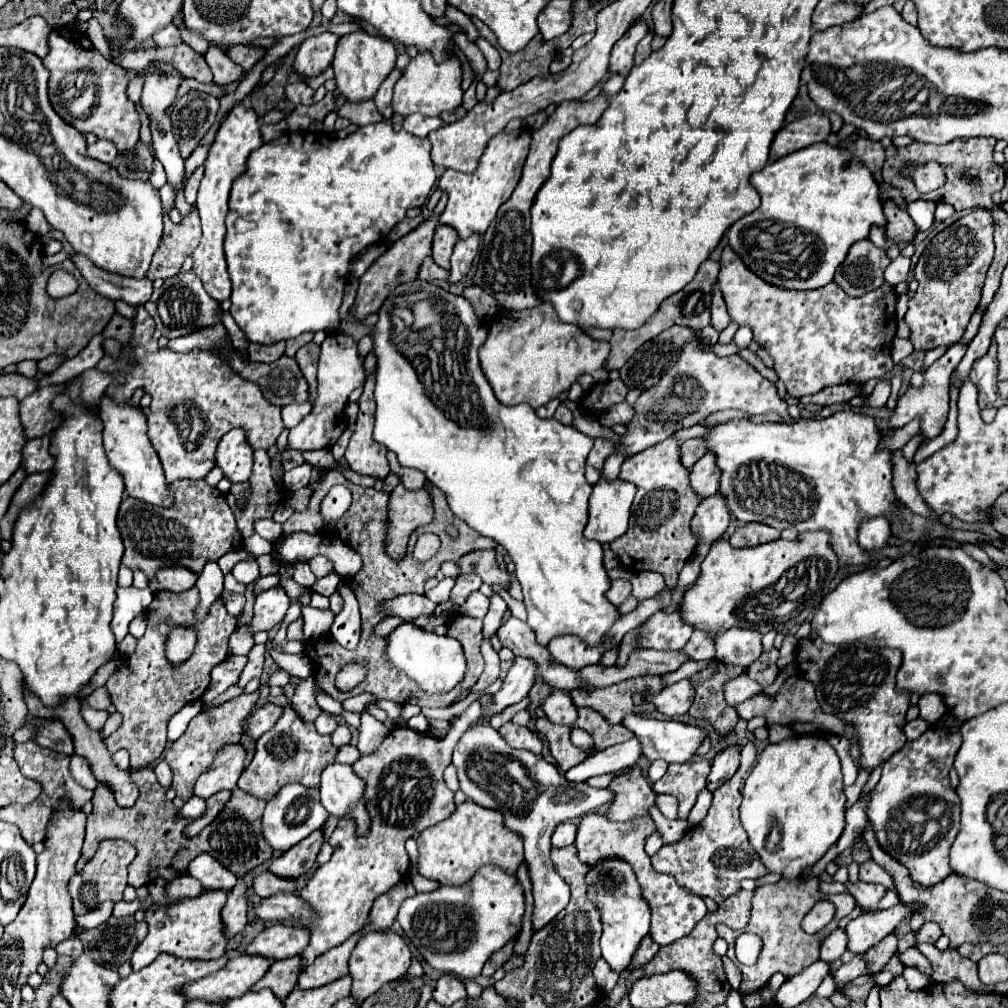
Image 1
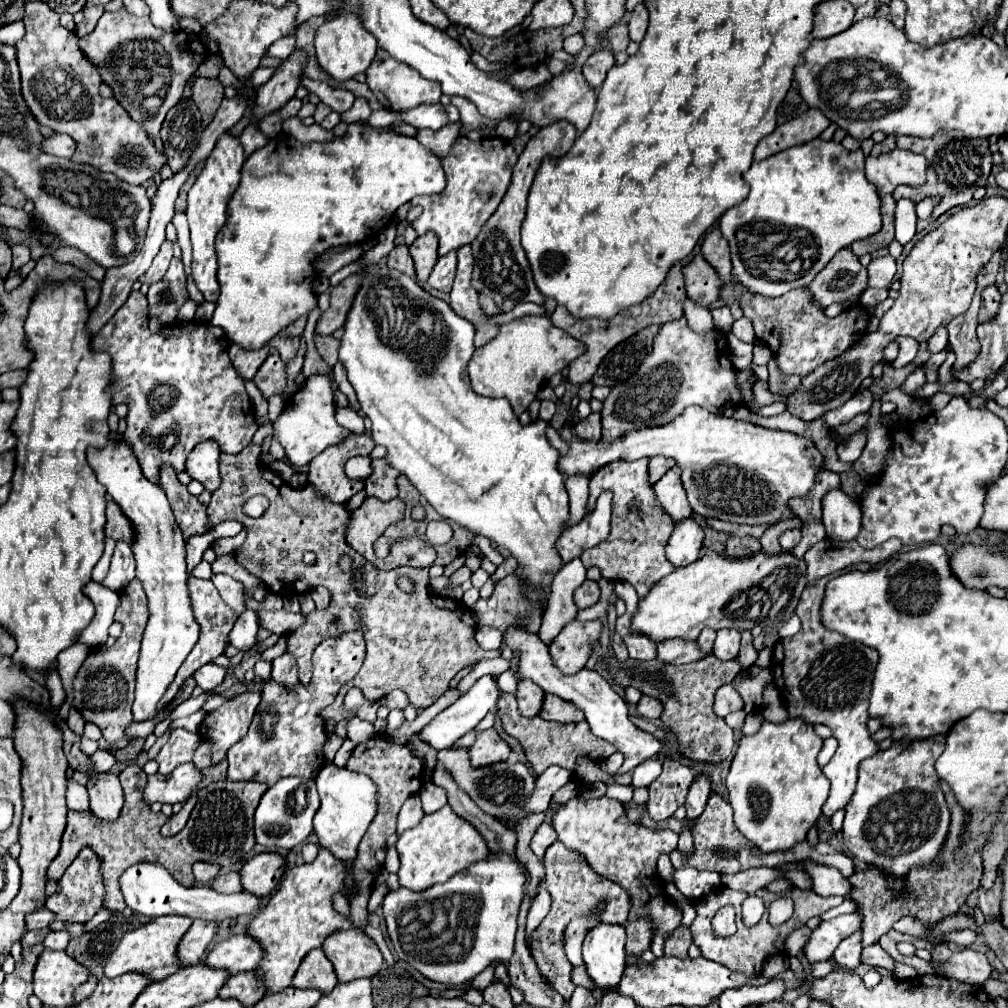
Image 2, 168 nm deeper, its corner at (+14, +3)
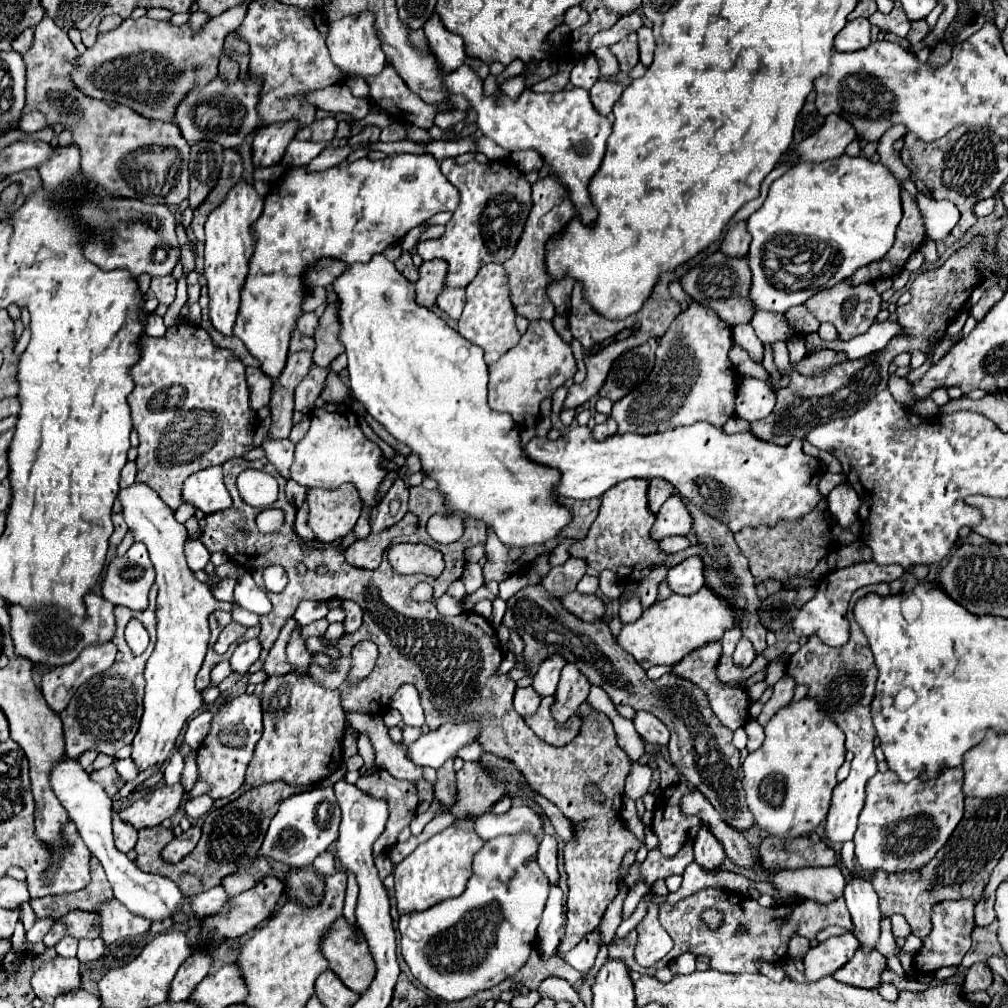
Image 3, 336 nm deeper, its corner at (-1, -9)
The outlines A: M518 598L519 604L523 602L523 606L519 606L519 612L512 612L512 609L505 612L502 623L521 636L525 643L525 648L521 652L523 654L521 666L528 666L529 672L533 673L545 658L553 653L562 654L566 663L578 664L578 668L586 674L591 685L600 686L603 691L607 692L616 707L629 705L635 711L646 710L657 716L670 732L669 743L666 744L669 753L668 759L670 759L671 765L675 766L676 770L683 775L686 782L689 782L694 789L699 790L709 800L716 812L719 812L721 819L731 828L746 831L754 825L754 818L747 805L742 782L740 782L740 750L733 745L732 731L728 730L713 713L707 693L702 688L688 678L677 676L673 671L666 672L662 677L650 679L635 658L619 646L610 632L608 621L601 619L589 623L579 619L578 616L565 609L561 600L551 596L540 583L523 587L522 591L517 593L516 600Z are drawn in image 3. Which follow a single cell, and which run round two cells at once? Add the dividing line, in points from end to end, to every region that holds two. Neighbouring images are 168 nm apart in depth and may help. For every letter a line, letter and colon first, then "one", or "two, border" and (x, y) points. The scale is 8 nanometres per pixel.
A: one

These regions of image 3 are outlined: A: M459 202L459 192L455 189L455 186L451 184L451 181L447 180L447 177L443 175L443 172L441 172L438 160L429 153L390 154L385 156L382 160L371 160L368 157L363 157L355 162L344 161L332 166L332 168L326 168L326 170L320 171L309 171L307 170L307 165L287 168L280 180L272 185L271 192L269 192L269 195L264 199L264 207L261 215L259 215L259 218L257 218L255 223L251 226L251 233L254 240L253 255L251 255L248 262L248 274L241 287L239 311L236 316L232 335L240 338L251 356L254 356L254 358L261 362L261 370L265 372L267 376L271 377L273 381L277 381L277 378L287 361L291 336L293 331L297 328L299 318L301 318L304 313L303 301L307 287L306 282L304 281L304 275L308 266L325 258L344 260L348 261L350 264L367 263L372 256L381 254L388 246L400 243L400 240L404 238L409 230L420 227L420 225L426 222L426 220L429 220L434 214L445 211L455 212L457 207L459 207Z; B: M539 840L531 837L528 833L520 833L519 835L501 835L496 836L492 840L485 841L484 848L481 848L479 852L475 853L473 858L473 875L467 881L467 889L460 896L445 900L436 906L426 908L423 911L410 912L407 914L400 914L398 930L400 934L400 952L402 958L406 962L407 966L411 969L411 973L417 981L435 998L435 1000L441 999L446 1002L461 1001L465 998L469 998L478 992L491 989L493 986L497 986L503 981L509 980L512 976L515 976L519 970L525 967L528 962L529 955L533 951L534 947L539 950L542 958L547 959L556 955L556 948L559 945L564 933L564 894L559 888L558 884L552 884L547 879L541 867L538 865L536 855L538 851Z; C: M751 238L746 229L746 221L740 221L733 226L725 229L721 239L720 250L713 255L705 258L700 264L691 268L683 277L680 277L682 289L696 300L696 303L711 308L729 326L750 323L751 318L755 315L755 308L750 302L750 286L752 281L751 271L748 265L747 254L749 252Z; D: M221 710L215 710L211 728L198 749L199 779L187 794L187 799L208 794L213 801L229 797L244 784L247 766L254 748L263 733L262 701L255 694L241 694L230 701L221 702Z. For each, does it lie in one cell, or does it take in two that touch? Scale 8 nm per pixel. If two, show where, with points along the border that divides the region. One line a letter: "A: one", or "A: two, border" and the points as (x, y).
A: one
B: two, border (550, 883), (545, 905), (537, 926), (535, 945)
C: two, border (719, 250), (728, 257), (745, 257)
D: one

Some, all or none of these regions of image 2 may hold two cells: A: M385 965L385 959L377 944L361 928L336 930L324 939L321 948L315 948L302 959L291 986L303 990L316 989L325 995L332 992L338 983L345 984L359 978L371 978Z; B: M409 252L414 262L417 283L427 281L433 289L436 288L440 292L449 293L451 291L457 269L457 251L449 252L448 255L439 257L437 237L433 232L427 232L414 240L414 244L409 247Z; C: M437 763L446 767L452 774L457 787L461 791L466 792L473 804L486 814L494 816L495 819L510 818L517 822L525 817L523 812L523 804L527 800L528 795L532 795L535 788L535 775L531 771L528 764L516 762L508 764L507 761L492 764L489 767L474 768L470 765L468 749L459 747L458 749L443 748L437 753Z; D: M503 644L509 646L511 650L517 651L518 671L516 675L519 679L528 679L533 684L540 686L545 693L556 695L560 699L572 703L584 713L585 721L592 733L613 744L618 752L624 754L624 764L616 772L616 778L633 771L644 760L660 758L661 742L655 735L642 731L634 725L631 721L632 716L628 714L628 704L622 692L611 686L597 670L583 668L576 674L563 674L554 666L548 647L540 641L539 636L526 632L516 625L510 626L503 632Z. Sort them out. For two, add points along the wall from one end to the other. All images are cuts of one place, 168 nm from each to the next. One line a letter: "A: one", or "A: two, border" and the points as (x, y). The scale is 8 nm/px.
A: two, border (320, 949), (331, 963), (336, 979), (339, 982)
B: two, border (439, 257), (433, 265), (427, 281)
C: one
D: one

